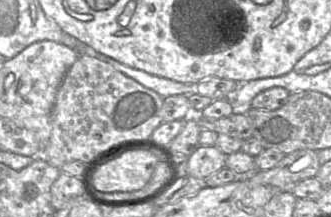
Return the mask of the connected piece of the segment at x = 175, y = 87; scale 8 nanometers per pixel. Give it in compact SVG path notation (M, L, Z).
M111 58L111 65L121 73L134 79L143 86L157 92L162 98L173 95L188 95L193 92L193 85L149 74L143 70L124 65Z

